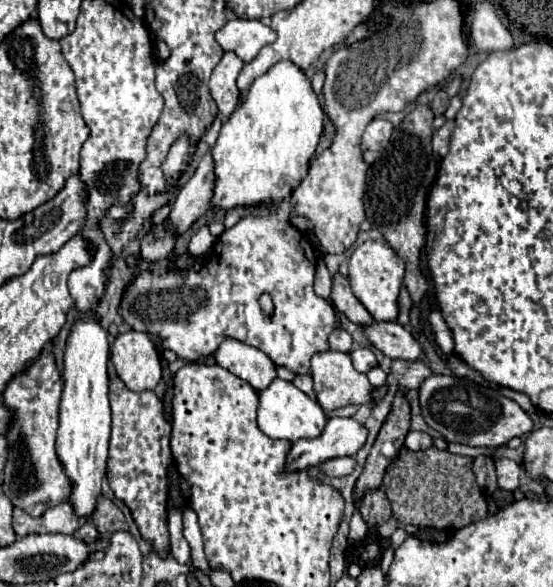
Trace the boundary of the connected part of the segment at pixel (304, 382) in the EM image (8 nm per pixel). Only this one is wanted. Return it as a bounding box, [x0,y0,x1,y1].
[292,375,316,399]

